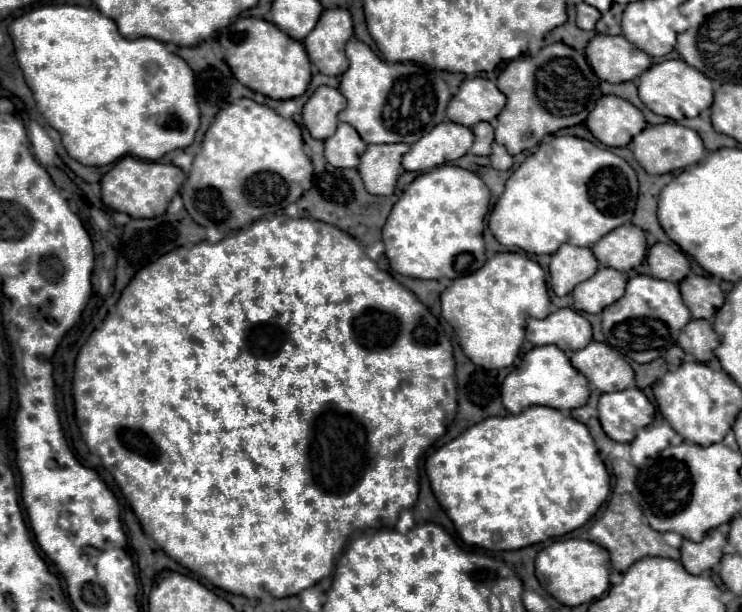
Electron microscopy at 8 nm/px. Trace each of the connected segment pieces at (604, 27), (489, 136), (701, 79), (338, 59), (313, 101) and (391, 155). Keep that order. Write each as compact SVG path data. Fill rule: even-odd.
M616 5L616 9L612 9L600 17L600 21L596 23L596 31L608 33L608 35L620 35L620 17L622 17L622 7Z
M482 121L482 123L474 125L472 131L474 131L476 139L474 139L474 145L472 145L470 153L472 155L490 155L490 145L494 141L494 129L492 129L492 125Z
M668 59L668 61L652 65L636 79L636 85L638 85L638 95L642 103L650 111L675 120L694 118L700 115L700 111L708 109L713 102L711 79L704 73L700 73L698 69L692 69L682 59Z
M326 9L316 29L302 41L312 65L322 75L342 75L348 69L344 55L346 41L354 35L352 17L346 9Z
M318 87L306 101L302 111L302 121L314 139L328 139L338 127L338 113L344 109L346 101L338 89Z
M368 145L360 155L358 173L364 181L364 187L372 195L392 195L396 179L400 177L402 157L408 153L410 145Z

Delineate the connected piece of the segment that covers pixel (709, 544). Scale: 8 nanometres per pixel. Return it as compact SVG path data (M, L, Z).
M712 529L710 533L706 533L704 541L700 541L700 543L684 539L682 547L680 547L680 563L692 575L710 571L714 565L720 563L722 555L724 555L722 553L724 543L726 543L726 537L718 529Z

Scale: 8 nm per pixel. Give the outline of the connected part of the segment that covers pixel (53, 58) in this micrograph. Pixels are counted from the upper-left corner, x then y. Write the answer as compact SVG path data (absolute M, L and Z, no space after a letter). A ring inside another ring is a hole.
M44 5L35 7L12 21L8 33L14 41L16 59L24 73L28 87L36 99L38 111L46 123L54 127L68 155L82 165L108 165L124 155L134 155L146 161L156 161L168 151L188 147L194 141L196 129L200 125L200 111L196 103L194 73L188 63L176 53L168 51L162 41L152 37L124 39L116 23L104 17L94 7L80 5ZM146 61L158 61L160 71L150 75L142 69ZM168 113L168 125L154 121L156 115Z

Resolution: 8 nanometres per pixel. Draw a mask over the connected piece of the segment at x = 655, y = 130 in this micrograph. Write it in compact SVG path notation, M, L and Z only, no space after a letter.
M662 123L662 125L648 125L642 133L638 133L632 143L630 149L636 157L636 161L650 173L650 175L662 175L662 173L670 173L676 169L684 169L690 165L696 165L702 157L704 157L704 143L698 137L698 133L694 129L682 127L678 123Z

